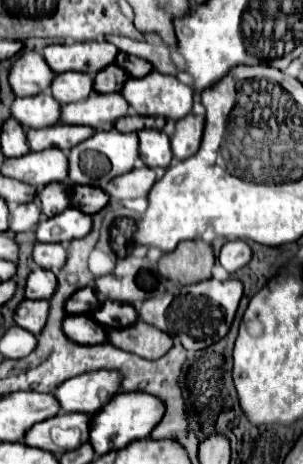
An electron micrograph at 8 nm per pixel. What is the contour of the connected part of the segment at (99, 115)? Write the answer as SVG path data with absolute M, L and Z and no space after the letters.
M91 93L77 103L61 105L61 119L69 125L89 125L95 131L111 131L115 119L127 115L127 101L119 93Z

